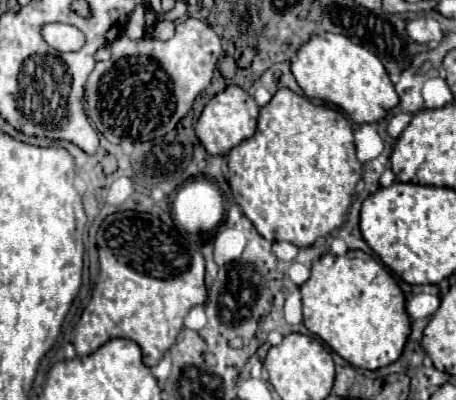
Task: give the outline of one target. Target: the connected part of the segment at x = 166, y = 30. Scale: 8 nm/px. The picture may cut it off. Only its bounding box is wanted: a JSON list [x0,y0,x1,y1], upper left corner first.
[147,22,175,40]

